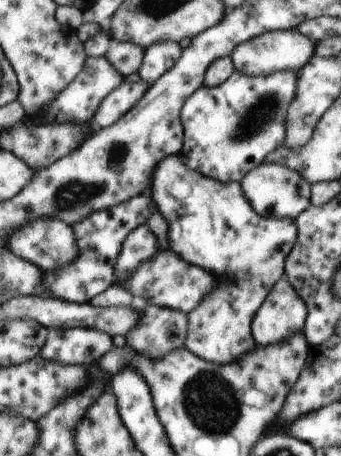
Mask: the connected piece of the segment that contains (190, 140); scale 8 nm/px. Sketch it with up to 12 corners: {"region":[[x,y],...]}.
{"region":[[237,71],[182,105],[179,157],[240,182],[285,141],[298,71]]}

